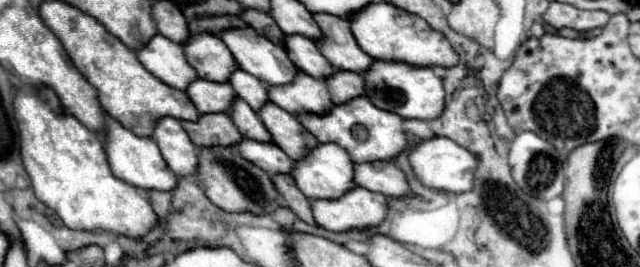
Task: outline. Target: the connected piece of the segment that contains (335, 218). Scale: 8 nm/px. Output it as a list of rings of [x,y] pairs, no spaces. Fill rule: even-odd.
[[[363,187],[349,189],[337,199],[311,201],[313,219],[329,231],[347,231],[379,225],[387,213],[387,197]]]

